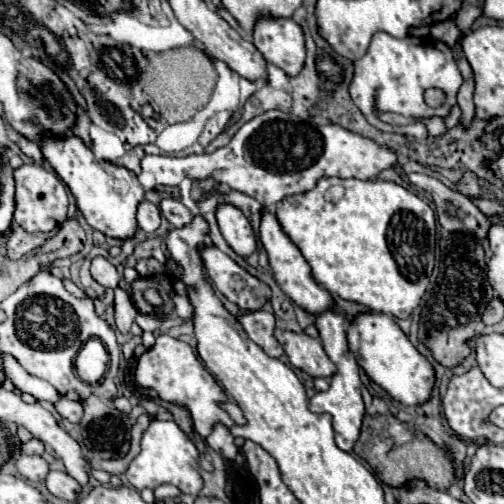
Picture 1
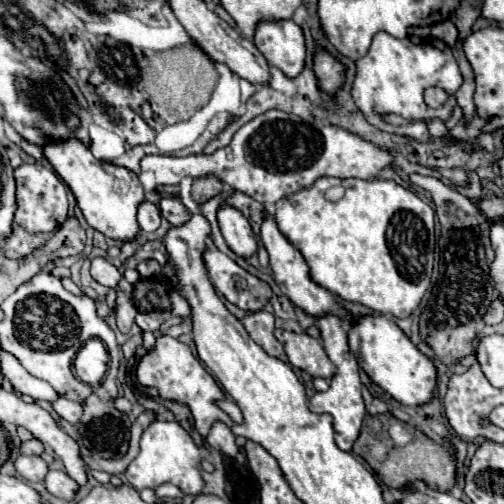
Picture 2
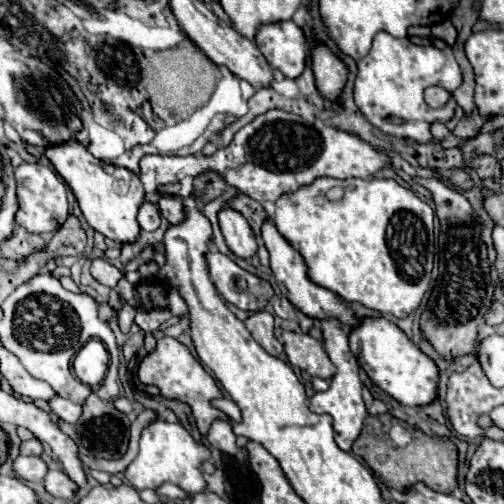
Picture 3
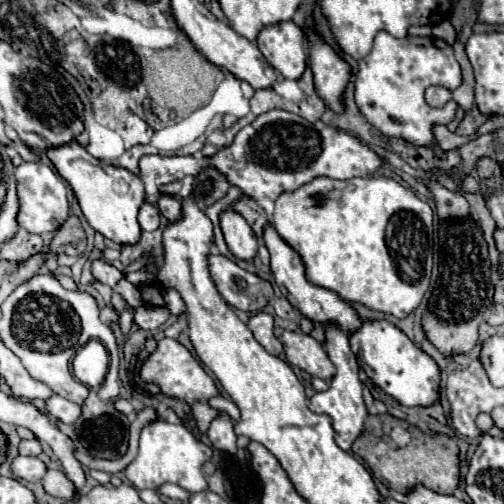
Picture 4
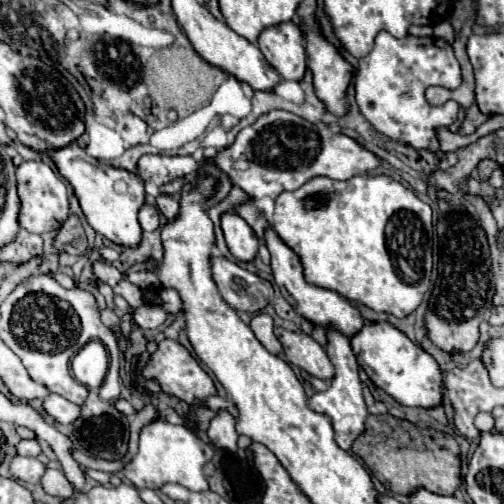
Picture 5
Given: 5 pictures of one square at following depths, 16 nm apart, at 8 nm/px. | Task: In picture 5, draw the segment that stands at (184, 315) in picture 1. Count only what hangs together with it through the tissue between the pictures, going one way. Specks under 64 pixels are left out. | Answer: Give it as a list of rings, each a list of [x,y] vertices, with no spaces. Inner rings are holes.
[[[164,288],[164,290],[160,290],[160,296],[162,296],[162,308],[166,308],[170,314],[178,314],[184,310],[184,304],[176,290]]]

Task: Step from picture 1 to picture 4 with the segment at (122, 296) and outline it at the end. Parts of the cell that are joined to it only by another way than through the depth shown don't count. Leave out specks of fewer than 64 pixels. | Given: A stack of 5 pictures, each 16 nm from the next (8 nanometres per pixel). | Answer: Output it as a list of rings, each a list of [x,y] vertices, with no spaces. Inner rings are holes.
[[[126,306],[126,308],[120,312],[120,316],[118,316],[118,324],[120,324],[122,334],[128,334],[128,332],[130,332],[132,322],[134,322],[134,308],[132,308],[132,306]]]

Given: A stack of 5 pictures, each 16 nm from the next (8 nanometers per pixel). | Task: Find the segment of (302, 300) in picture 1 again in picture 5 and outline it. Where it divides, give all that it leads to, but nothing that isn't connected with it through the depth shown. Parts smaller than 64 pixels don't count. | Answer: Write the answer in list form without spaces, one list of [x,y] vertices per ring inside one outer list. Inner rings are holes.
[[[272,226],[266,228],[264,242],[266,242],[266,246],[268,246],[268,250],[270,250],[270,256],[272,256],[270,266],[272,266],[274,280],[276,280],[276,284],[278,284],[278,288],[282,290],[282,294],[288,298],[288,302],[294,306],[294,310],[296,310],[300,316],[304,316],[304,318],[308,318],[310,322],[320,324],[320,326],[324,326],[324,328],[336,328],[336,330],[344,332],[348,338],[362,328],[364,320],[362,320],[360,312],[352,306],[350,300],[342,298],[338,292],[332,292],[332,290],[326,290],[326,288],[316,288],[314,284],[306,282],[306,278],[304,278],[304,266],[302,266],[302,262],[300,262],[300,256],[280,240],[280,236],[274,232]]]

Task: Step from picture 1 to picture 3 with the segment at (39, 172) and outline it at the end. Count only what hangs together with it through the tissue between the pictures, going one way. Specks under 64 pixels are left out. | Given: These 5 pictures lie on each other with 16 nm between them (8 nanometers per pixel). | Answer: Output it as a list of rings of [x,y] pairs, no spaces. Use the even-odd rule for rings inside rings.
[[[34,162],[34,164],[20,164],[14,172],[16,184],[18,184],[18,212],[16,212],[16,224],[26,228],[28,232],[42,234],[58,230],[64,220],[68,218],[68,198],[66,198],[66,184],[64,180],[48,166]]]

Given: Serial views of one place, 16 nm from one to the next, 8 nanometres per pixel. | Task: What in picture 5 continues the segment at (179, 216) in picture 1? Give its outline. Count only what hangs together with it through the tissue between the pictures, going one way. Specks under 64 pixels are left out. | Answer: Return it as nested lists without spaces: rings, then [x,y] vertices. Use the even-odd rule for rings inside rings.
[[[160,194],[158,196],[158,210],[168,218],[168,220],[174,220],[178,218],[178,212],[180,212],[180,202],[172,196],[166,196],[166,194]]]

